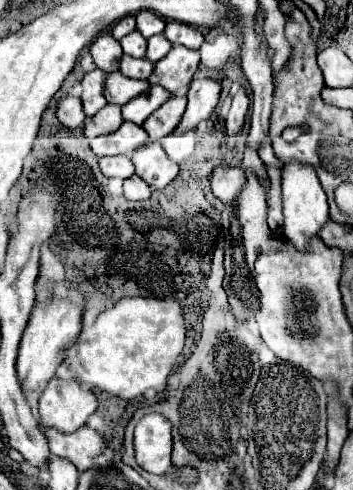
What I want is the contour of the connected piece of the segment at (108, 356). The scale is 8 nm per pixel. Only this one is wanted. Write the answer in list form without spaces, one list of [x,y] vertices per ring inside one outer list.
[[[122,298],[110,310],[102,312],[90,328],[80,332],[78,340],[66,350],[66,360],[84,384],[132,400],[148,388],[156,392],[166,390],[166,378],[174,370],[184,344],[186,326],[176,300]]]

